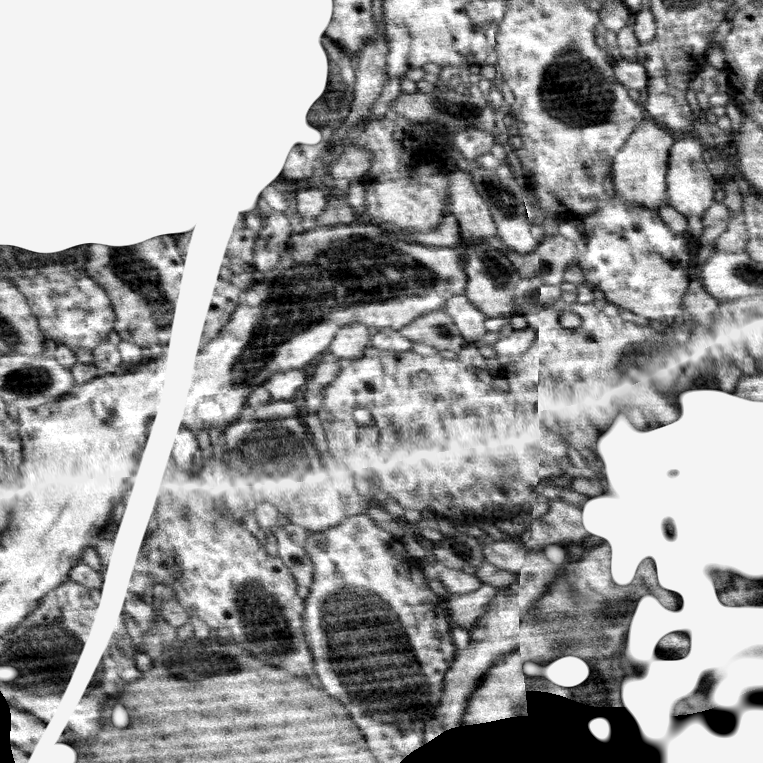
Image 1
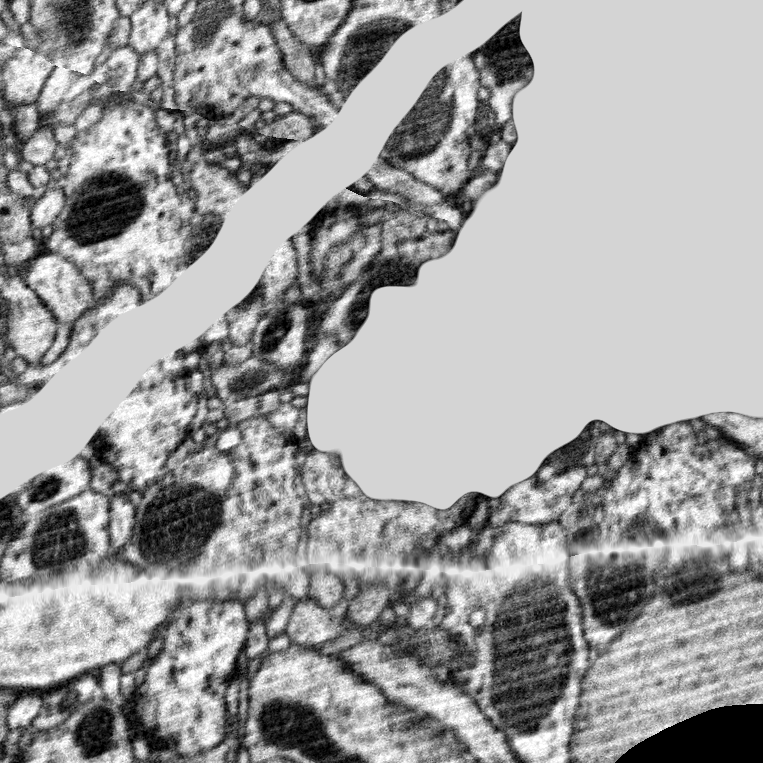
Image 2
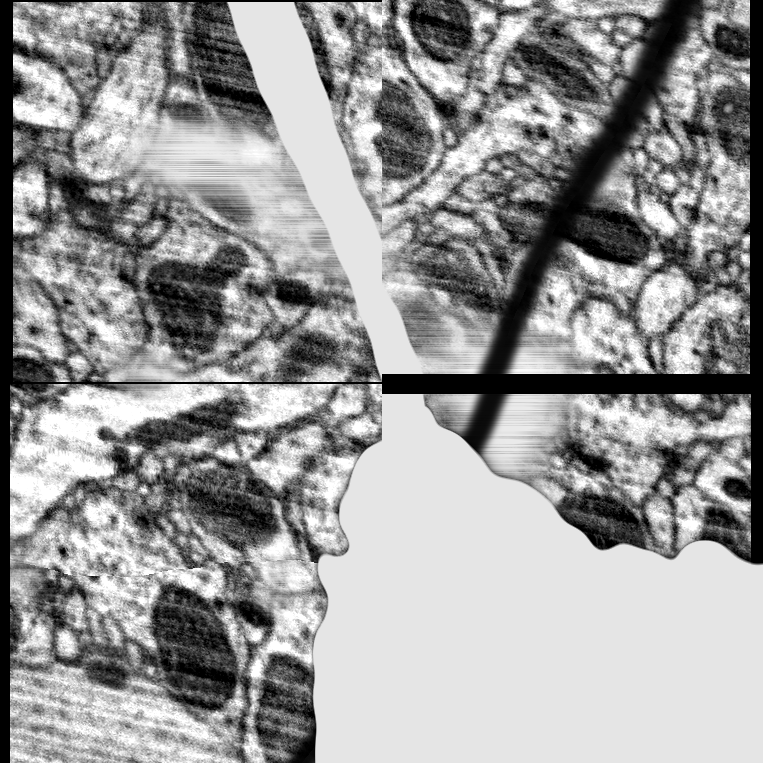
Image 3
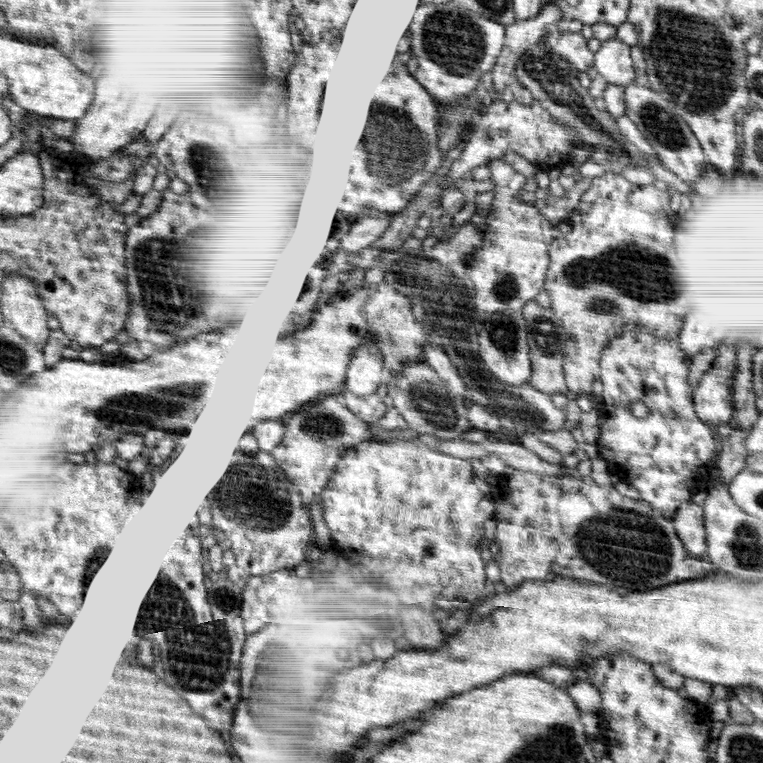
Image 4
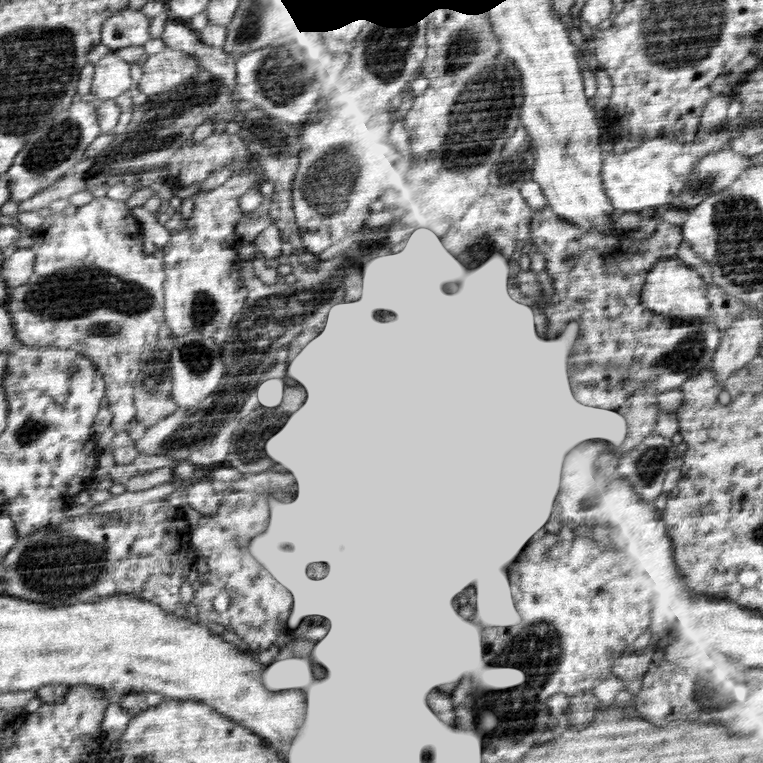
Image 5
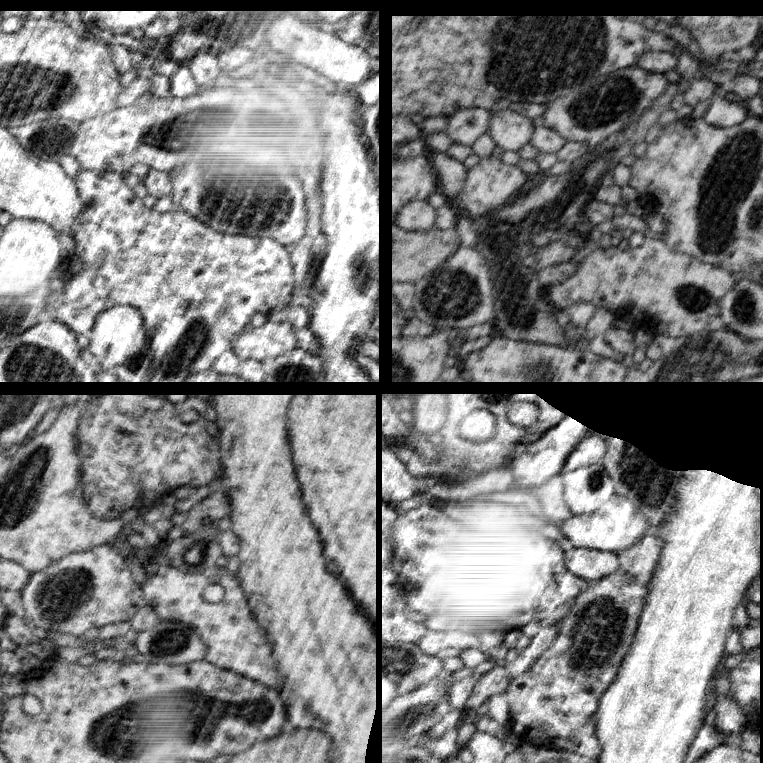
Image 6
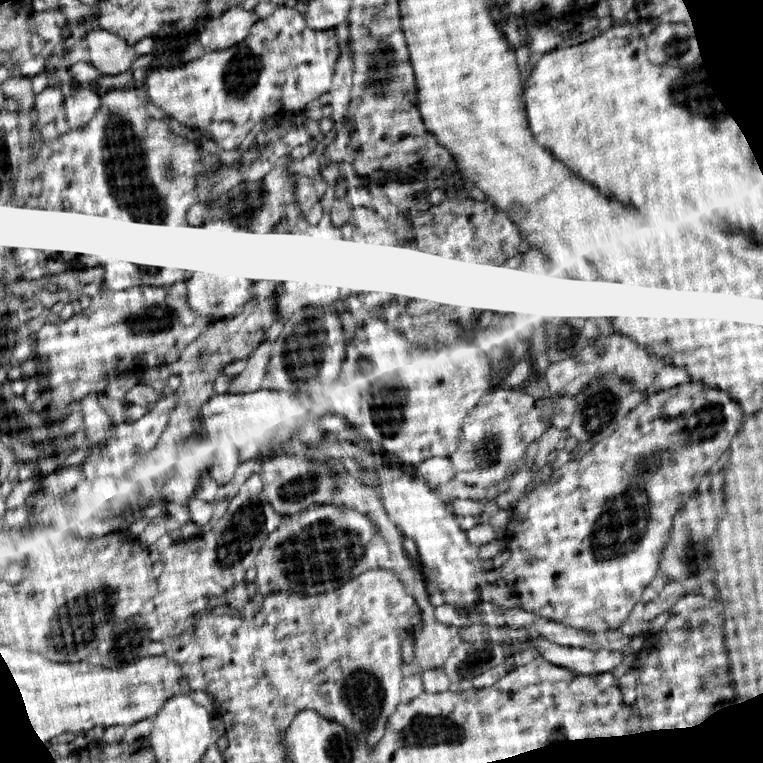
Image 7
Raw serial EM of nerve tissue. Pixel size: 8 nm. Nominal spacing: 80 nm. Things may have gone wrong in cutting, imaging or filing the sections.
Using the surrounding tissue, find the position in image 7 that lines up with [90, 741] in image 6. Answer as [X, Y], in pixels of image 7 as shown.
[598, 546]

